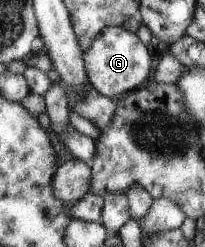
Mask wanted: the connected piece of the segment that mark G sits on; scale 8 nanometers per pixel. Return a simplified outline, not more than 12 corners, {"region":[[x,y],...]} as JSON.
{"region":[[107,26],[82,59],[98,94],[139,88],[151,63],[146,46]]}

